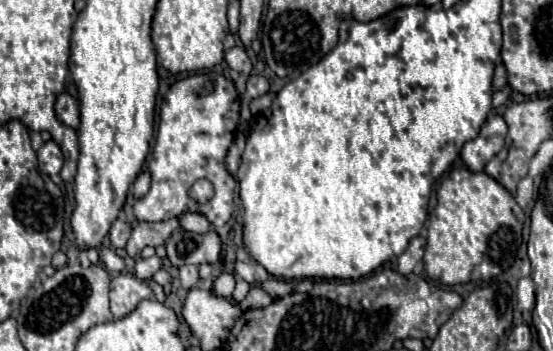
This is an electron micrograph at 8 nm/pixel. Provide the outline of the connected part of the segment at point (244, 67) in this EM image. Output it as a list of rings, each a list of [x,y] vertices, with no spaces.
[[[231,48],[231,50],[227,50],[225,52],[225,62],[229,64],[229,68],[233,68],[233,70],[237,70],[239,72],[239,82],[237,82],[237,90],[239,90],[239,94],[243,94],[245,92],[245,80],[249,78],[249,74],[251,74],[251,62],[249,62],[249,58],[247,58],[247,54],[245,54],[245,50],[243,48]]]

